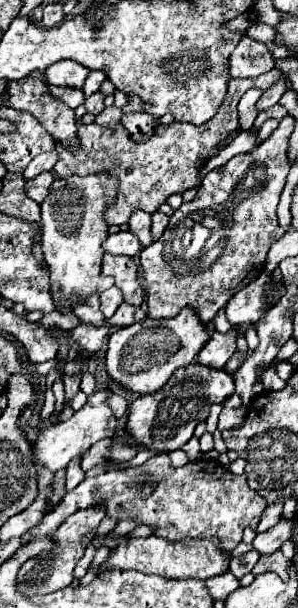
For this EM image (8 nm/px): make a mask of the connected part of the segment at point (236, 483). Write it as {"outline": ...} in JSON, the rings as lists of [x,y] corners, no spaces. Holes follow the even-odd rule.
{"outline":[[[158,454],[132,470],[126,468],[118,472],[106,472],[94,478],[84,478],[72,492],[68,492],[62,498],[56,510],[46,514],[40,520],[40,524],[30,528],[22,536],[22,546],[32,538],[50,536],[60,526],[60,522],[64,522],[64,518],[74,514],[76,510],[102,506],[108,518],[114,520],[132,518],[138,524],[148,524],[154,528],[156,536],[168,538],[170,542],[178,542],[184,538],[218,538],[222,550],[232,550],[240,542],[242,530],[246,526],[256,528],[267,505],[267,501],[248,486],[244,474],[242,476],[232,474],[220,462],[202,458],[182,468],[172,468],[170,456]],[[140,474],[148,474],[150,482],[148,484],[134,482],[134,478]],[[144,486],[154,486],[154,492],[144,496]]]}

